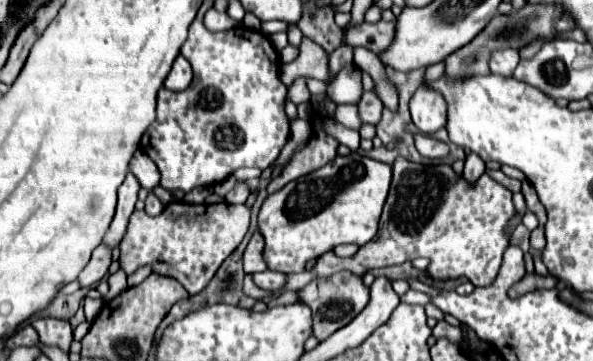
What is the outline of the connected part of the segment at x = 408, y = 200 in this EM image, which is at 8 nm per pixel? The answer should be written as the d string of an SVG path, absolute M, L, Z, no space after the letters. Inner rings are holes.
M399 157L393 163L393 181L383 207L379 235L347 259L339 259L333 251L321 255L313 273L315 277L329 277L337 271L365 275L369 269L427 257L431 259L427 271L433 279L467 277L475 287L485 287L499 273L503 251L509 245L509 235L503 233L503 227L513 213L511 191L487 173L471 187L449 165L429 167Z

